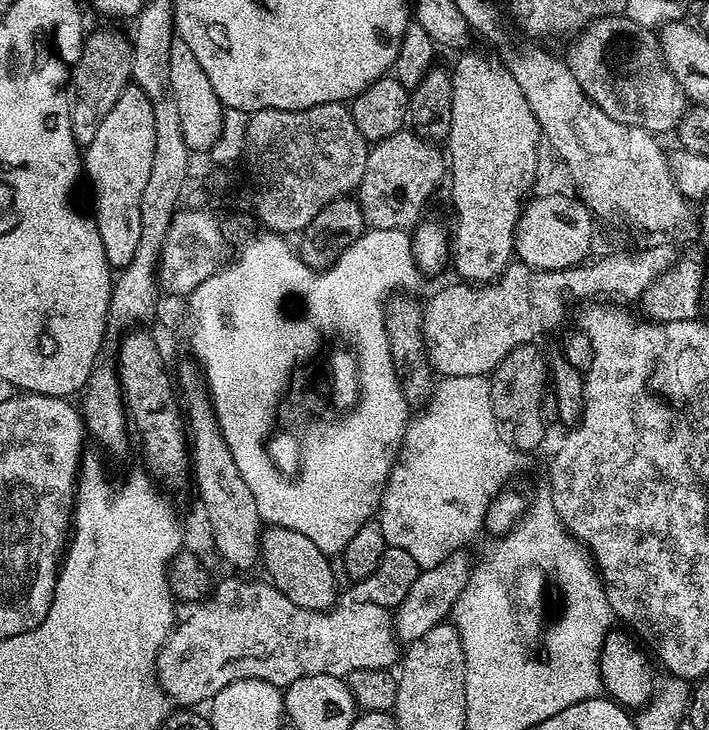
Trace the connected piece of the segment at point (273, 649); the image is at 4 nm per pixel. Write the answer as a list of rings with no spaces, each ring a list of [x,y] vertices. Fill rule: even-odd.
[[[236,578],[240,580],[224,580],[215,585],[211,589],[210,598],[205,599],[203,603],[196,608],[188,617],[181,619],[179,623],[173,627],[168,633],[168,637],[164,640],[164,645],[160,647],[160,651],[156,653],[156,677],[160,680],[162,690],[168,695],[169,701],[178,703],[180,706],[200,706],[203,702],[211,701],[212,697],[225,691],[232,683],[238,682],[240,679],[264,679],[266,682],[276,684],[281,690],[288,687],[298,678],[303,676],[313,676],[314,674],[326,674],[327,676],[339,676],[347,678],[354,670],[388,670],[397,663],[398,660],[398,641],[396,639],[396,626],[394,616],[391,611],[382,606],[370,606],[369,604],[358,604],[355,602],[337,603],[326,612],[311,612],[302,606],[294,606],[294,602],[290,602],[290,598],[286,598],[286,594],[282,594],[271,584],[260,580],[248,580],[252,578]]]

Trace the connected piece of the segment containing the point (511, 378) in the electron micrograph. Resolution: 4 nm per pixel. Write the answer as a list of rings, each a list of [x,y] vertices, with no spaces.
[[[535,343],[523,344],[514,350],[510,350],[510,354],[506,354],[506,358],[502,358],[502,362],[490,374],[490,398],[492,399],[492,413],[497,422],[500,423],[500,430],[509,444],[521,454],[527,454],[531,448],[536,448],[544,440],[544,429],[546,423],[540,416],[540,407],[546,398],[546,385],[550,380],[550,368],[546,363],[546,356],[536,349]]]

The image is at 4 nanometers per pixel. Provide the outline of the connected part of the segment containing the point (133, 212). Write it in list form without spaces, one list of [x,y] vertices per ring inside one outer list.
[[[129,83],[122,90],[118,102],[102,118],[94,142],[82,152],[82,172],[92,183],[92,208],[96,229],[102,234],[108,265],[114,270],[130,266],[138,238],[142,238],[142,189],[150,179],[150,166],[154,163],[154,106],[140,87]]]

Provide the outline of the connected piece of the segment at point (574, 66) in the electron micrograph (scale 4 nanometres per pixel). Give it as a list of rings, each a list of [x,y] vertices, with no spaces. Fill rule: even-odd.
[[[624,14],[604,16],[595,21],[594,27],[585,31],[580,38],[568,52],[568,68],[578,86],[582,86],[585,94],[601,110],[610,114],[614,122],[638,126],[653,134],[668,132],[671,128],[672,131],[679,129],[680,119],[684,117],[690,101],[657,51],[658,36],[653,29],[636,25]],[[628,35],[632,35],[632,64],[608,64],[608,50],[612,43],[619,36]]]

